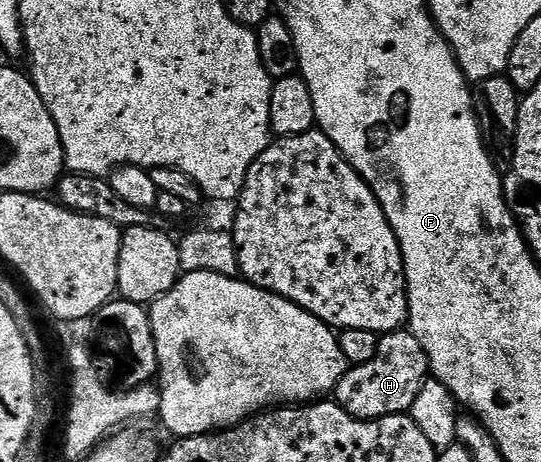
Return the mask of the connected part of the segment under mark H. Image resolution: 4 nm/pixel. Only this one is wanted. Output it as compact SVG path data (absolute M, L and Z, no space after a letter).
M396 331L380 336L377 355L369 359L369 363L348 368L339 380L333 397L349 415L362 421L376 421L379 417L410 411L413 399L417 399L417 391L421 391L428 377L427 356L421 343L409 331Z

